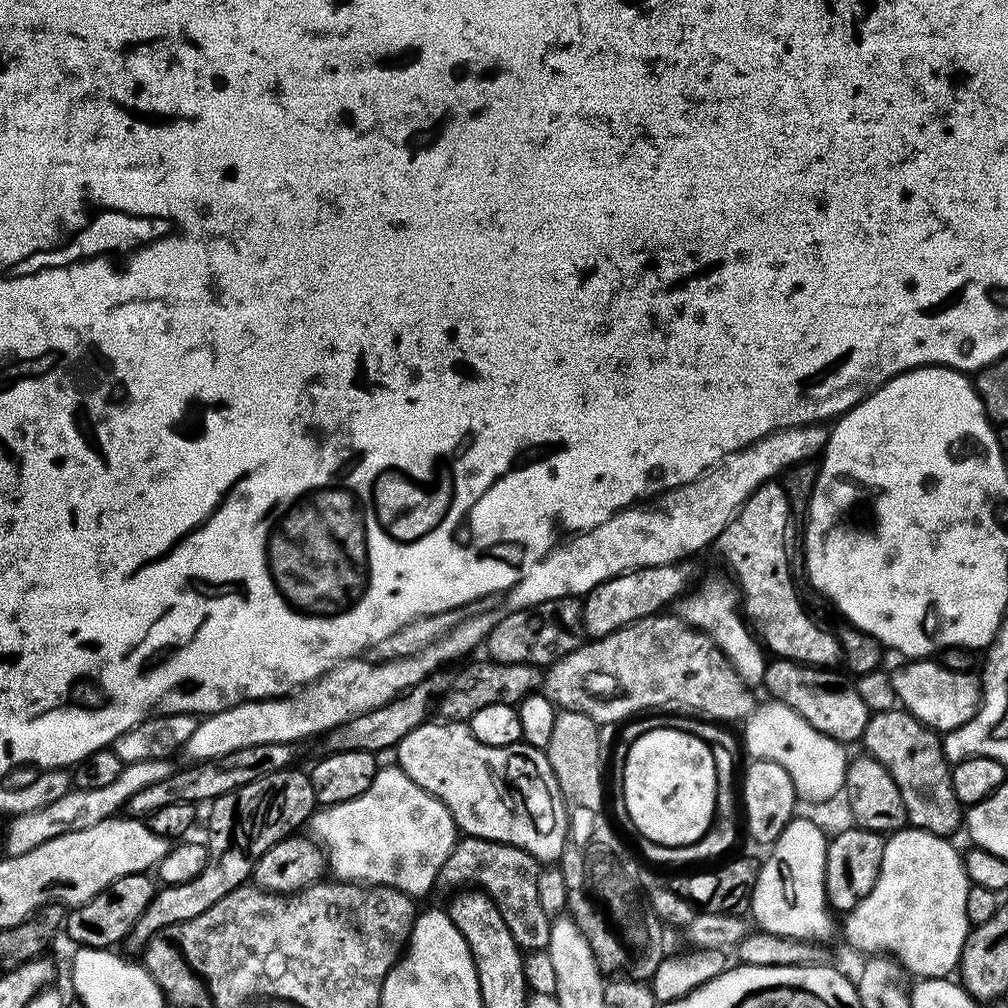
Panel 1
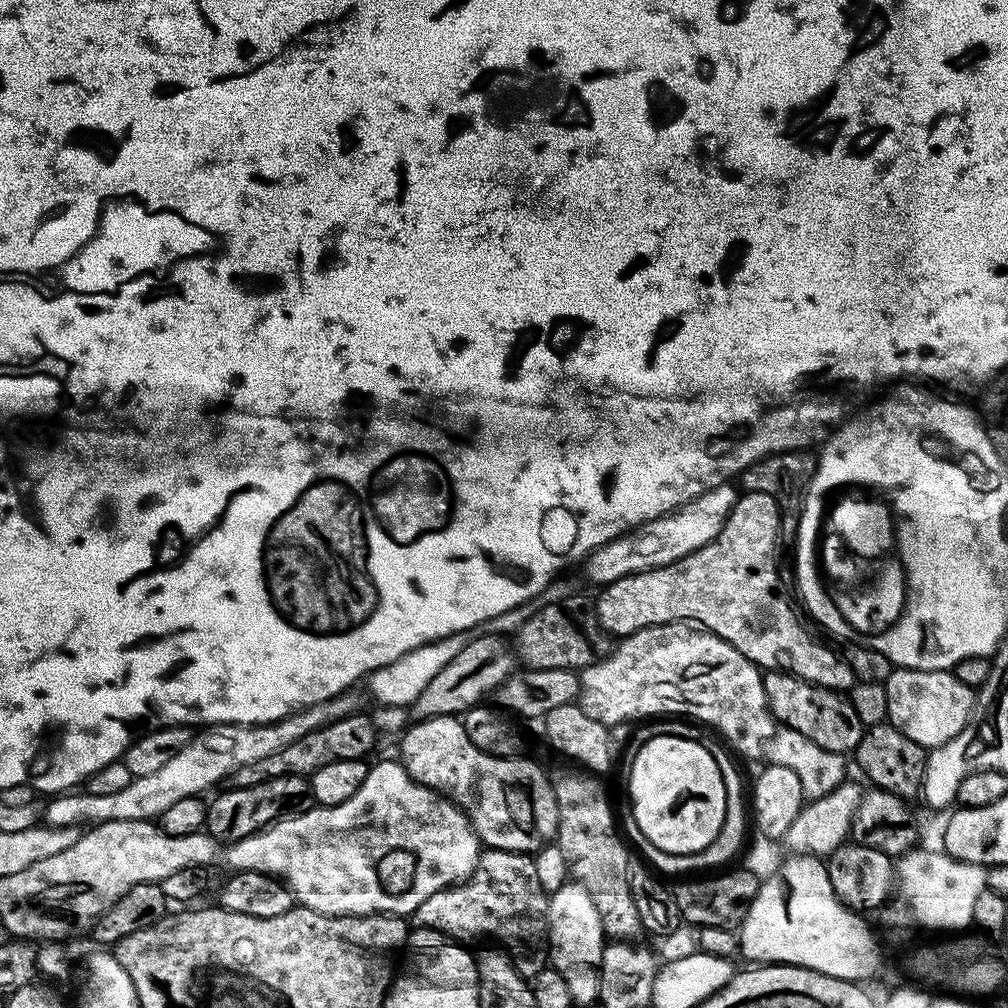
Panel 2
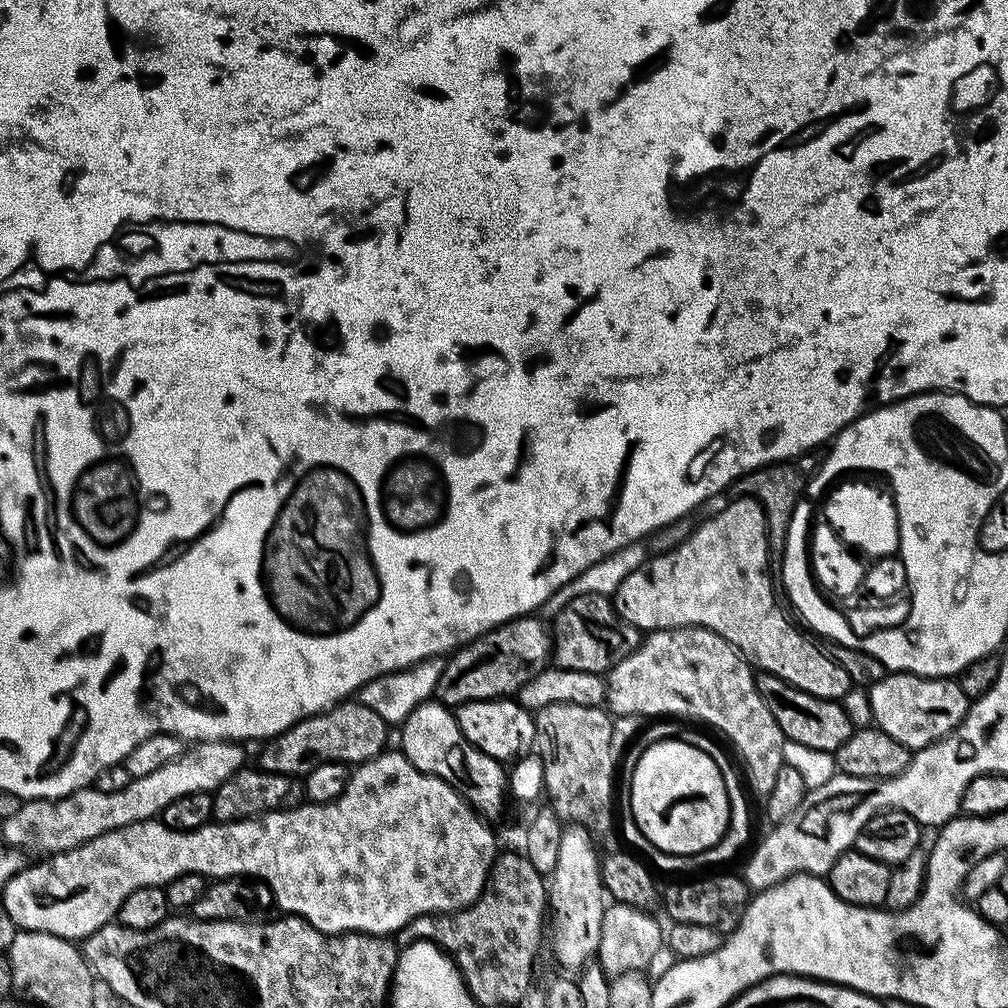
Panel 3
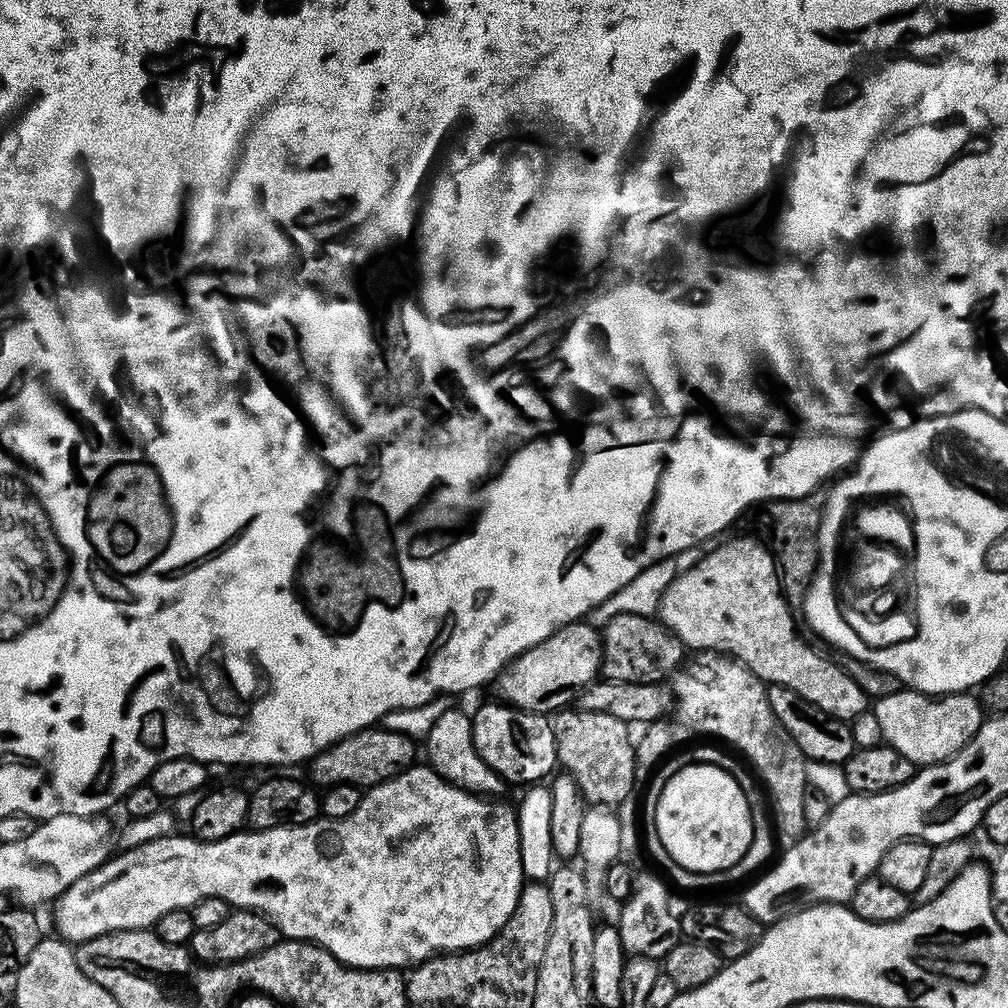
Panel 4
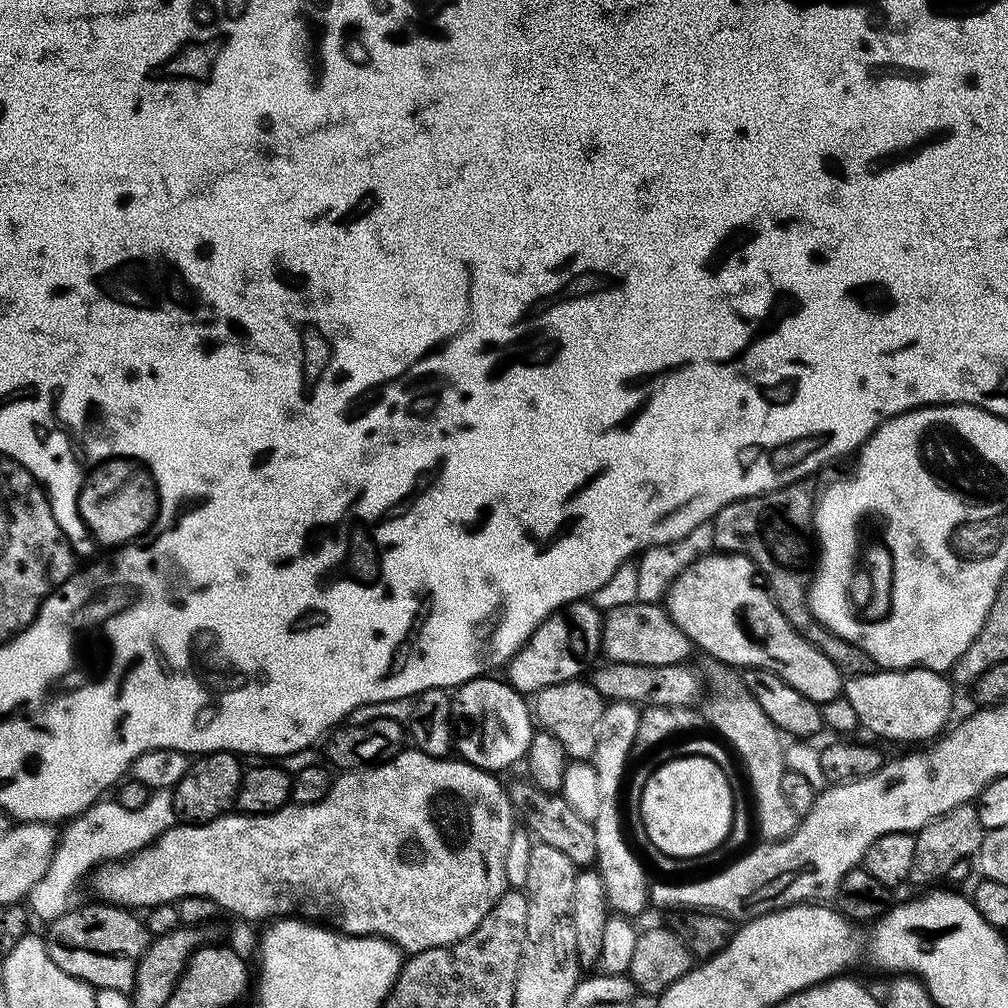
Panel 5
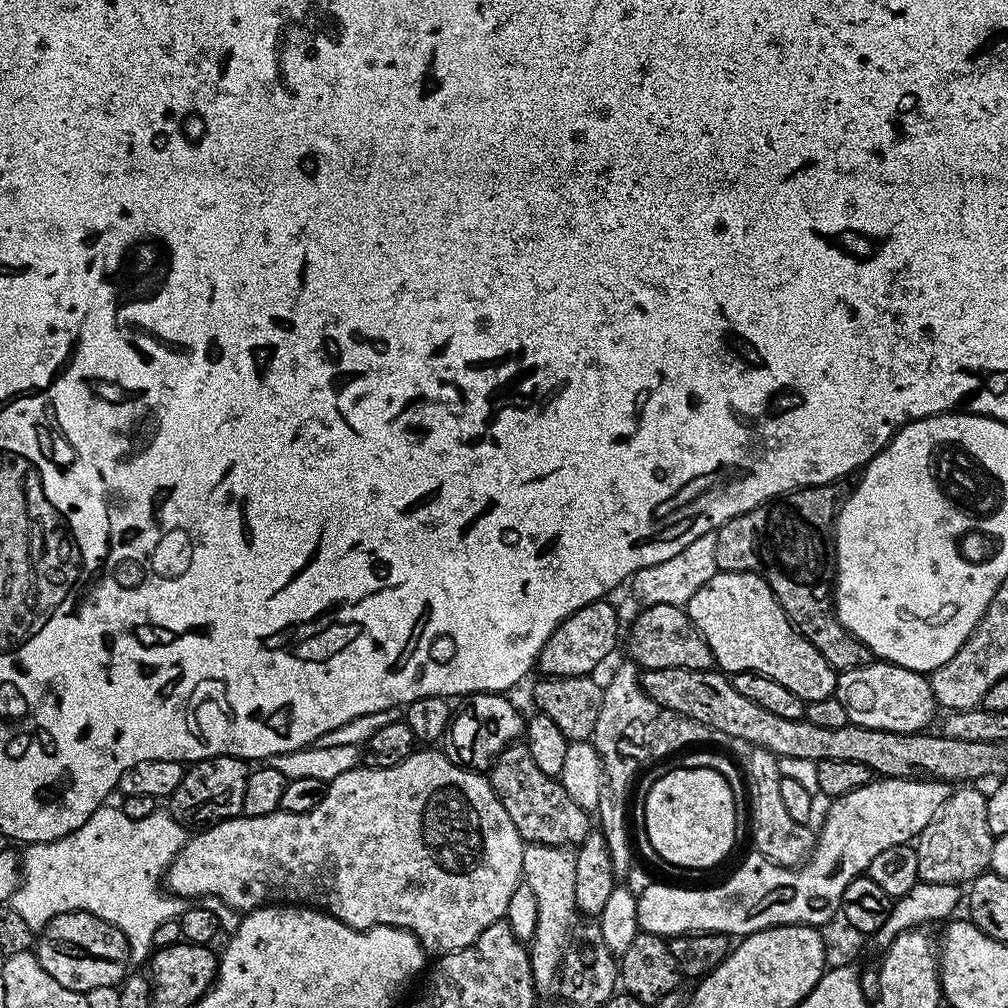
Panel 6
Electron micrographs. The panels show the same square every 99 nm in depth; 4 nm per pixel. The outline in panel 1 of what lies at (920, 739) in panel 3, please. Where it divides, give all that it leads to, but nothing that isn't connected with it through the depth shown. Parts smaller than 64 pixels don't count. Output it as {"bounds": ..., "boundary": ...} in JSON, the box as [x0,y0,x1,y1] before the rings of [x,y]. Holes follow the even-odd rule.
{"bounds":[891,658,982,734],"boundary":[[[918,658],[909,661],[908,666],[893,671],[891,677],[901,707],[928,728],[947,734],[973,719],[982,699],[982,684],[977,675],[974,677],[956,672],[936,662],[928,658]]]}

